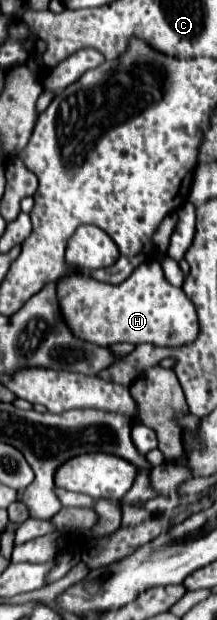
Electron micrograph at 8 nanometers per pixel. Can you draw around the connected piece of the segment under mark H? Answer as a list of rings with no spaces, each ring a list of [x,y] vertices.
[[[158,261],[147,262],[130,275],[130,279],[120,285],[100,283],[86,275],[70,275],[58,281],[58,301],[64,311],[64,319],[72,327],[72,333],[88,339],[98,345],[114,345],[114,343],[154,343],[162,347],[178,347],[186,341],[192,341],[198,335],[198,319],[196,309],[182,289],[172,287],[166,279]]]

